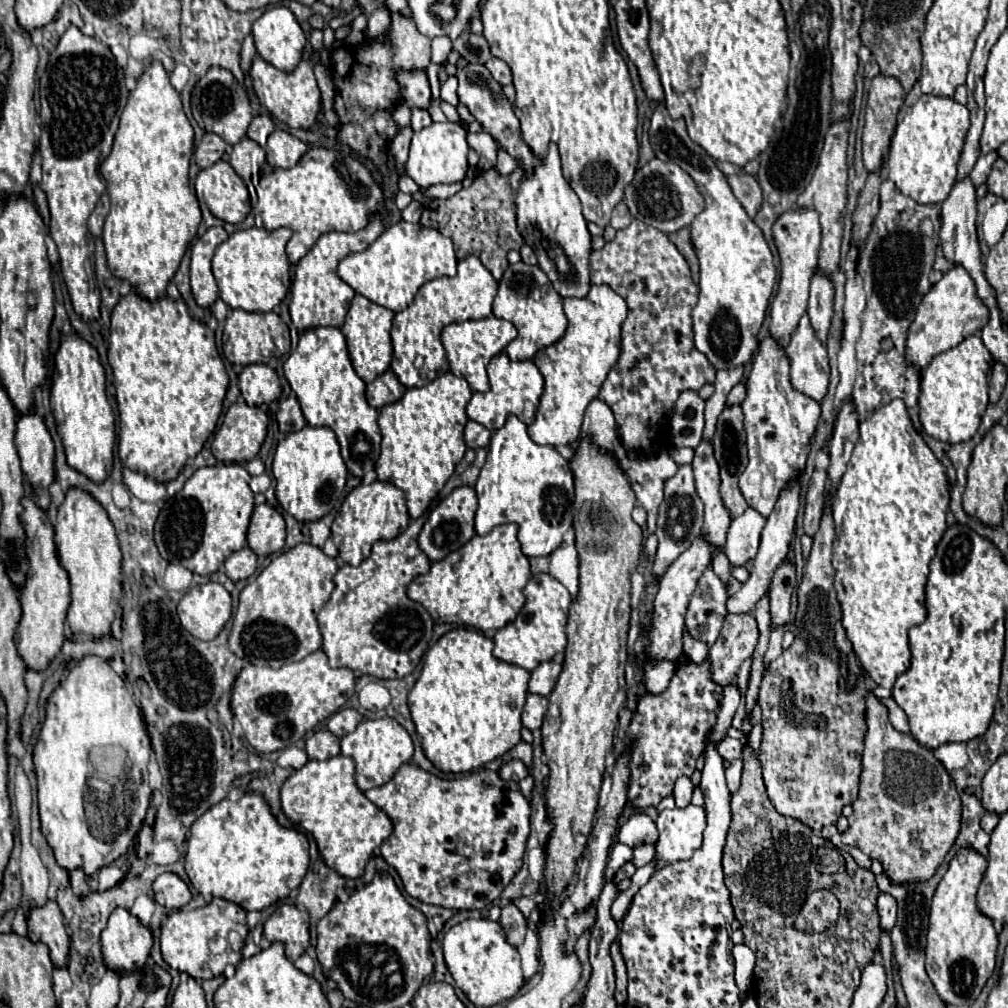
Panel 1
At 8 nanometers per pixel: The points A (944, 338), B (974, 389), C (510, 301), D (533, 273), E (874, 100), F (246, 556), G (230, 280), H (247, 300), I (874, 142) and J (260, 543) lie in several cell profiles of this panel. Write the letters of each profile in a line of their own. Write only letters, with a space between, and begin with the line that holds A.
A
B
C D
E I
F
G H
J

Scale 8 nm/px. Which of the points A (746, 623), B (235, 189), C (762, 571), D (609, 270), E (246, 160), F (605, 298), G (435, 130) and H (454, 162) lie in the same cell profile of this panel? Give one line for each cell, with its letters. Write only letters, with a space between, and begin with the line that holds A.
A
B
C
D
E
F
G H

